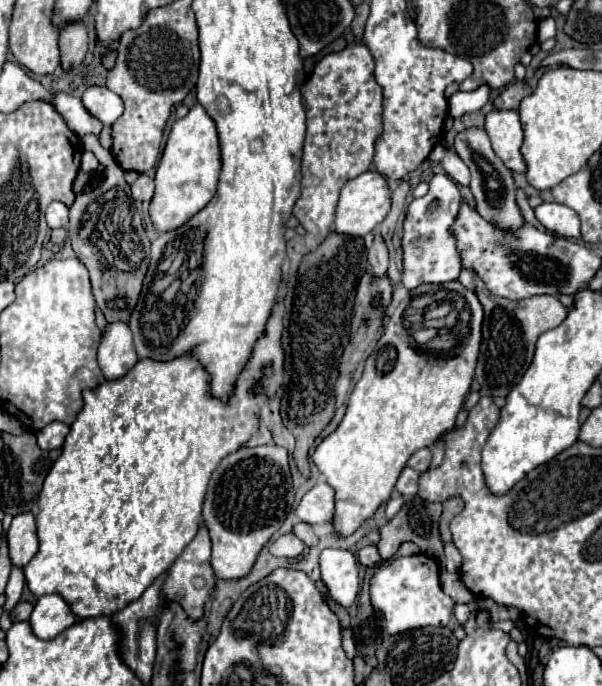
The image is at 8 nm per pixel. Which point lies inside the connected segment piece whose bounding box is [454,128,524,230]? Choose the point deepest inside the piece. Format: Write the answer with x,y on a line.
494,191

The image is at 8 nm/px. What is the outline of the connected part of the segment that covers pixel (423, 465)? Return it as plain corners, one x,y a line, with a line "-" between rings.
422,448
418,452
414,452
408,460
408,466
416,472
426,472
428,470
428,464
432,460
432,450
430,448

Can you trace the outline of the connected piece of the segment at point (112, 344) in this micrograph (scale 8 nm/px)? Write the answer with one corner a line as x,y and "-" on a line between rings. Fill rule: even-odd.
110,322
98,344
98,364
106,380
122,378
138,362
132,330
126,322

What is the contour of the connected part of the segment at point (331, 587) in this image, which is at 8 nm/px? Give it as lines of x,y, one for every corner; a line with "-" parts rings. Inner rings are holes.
326,548
320,554
322,580
338,604
350,608
356,602
360,590
360,562
350,550

